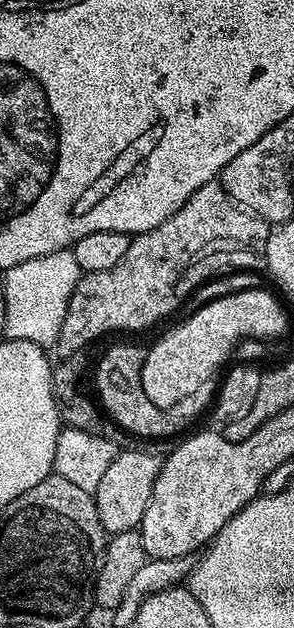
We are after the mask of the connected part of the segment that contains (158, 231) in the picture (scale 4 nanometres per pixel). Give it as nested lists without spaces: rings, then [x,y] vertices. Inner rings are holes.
[[[219,180],[206,183],[202,187],[198,187],[198,191],[194,191],[194,195],[190,195],[190,199],[186,199],[186,203],[182,203],[182,207],[178,211],[174,211],[174,215],[170,215],[170,219],[166,219],[166,223],[158,223],[158,227],[154,227],[149,233],[138,233],[132,237],[130,247],[126,247],[126,255],[122,255],[122,259],[118,259],[118,263],[114,263],[114,267],[110,267],[110,271],[94,271],[81,276],[80,281],[74,287],[74,295],[70,295],[70,307],[66,307],[66,319],[62,319],[62,331],[58,331],[58,339],[54,346],[54,352],[57,358],[63,359],[79,354],[79,349],[87,347],[91,341],[96,341],[99,337],[104,337],[107,333],[132,333],[135,329],[148,329],[151,325],[159,323],[163,317],[168,317],[203,281],[208,281],[211,277],[216,277],[219,273],[224,273],[227,269],[260,269],[265,268],[264,260],[266,259],[266,243],[270,232],[269,222],[257,217],[256,214],[248,209],[243,209],[220,184]]]

